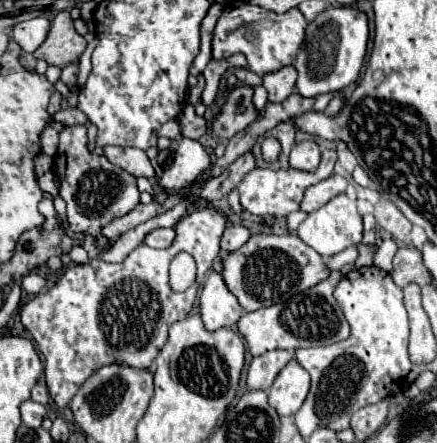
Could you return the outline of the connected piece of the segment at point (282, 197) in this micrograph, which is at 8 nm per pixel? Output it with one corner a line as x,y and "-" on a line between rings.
324,150
322,152
322,162
318,166
316,172
300,172
300,170
270,170
270,168
254,168
248,176
244,176
244,180
238,184
238,192
240,192
240,204
244,206
244,210
248,210
250,214
256,216
274,216
274,218
282,218
288,216
290,212
298,210
298,204
304,196
304,190
310,184
316,184
328,176
332,176
334,172
334,164
336,164
336,150

